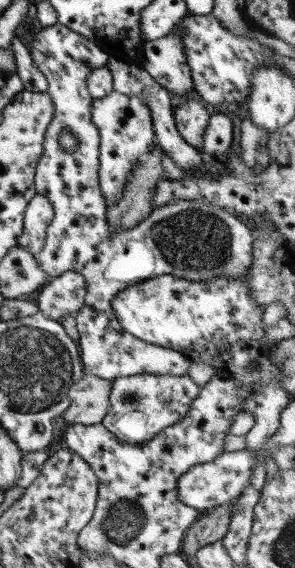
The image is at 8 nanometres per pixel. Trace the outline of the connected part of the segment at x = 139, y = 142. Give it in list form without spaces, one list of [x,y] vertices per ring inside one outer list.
[[[112,90],[108,95],[93,100],[91,120],[99,135],[98,183],[105,203],[113,203],[121,198],[125,181],[131,177],[131,169],[137,165],[137,161],[149,155],[151,145],[154,144],[150,114],[141,93],[122,95]]]

